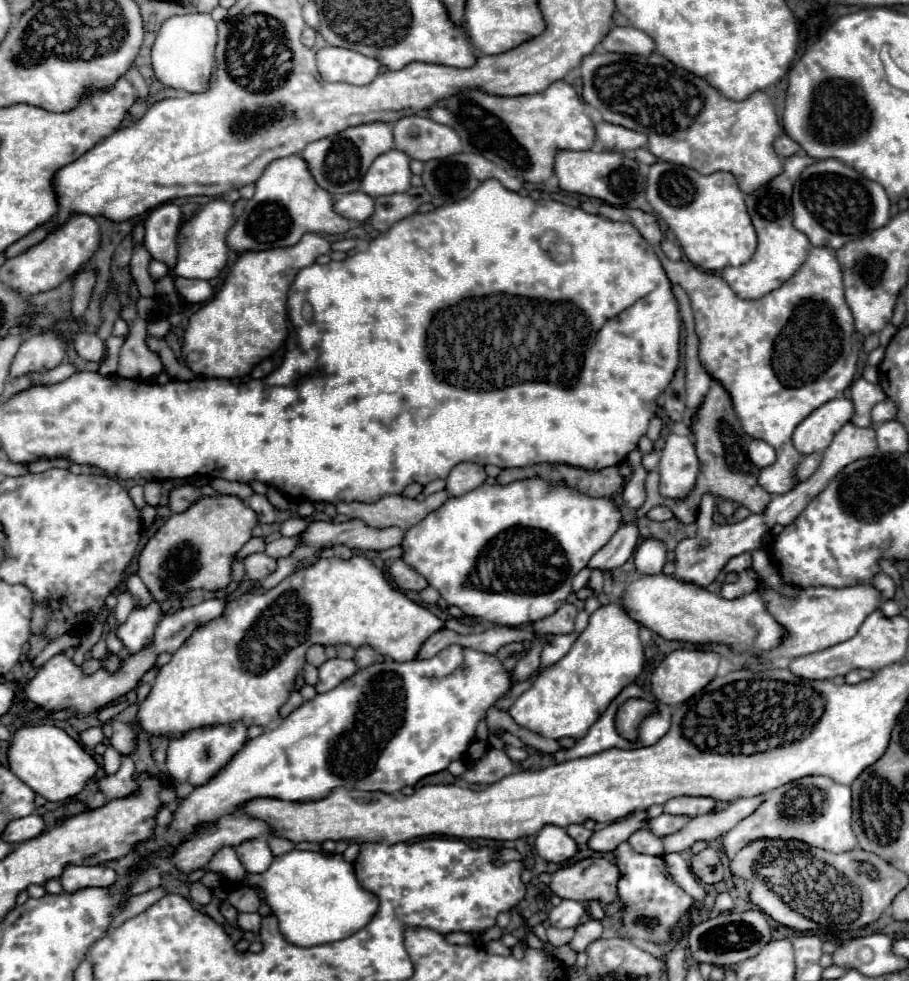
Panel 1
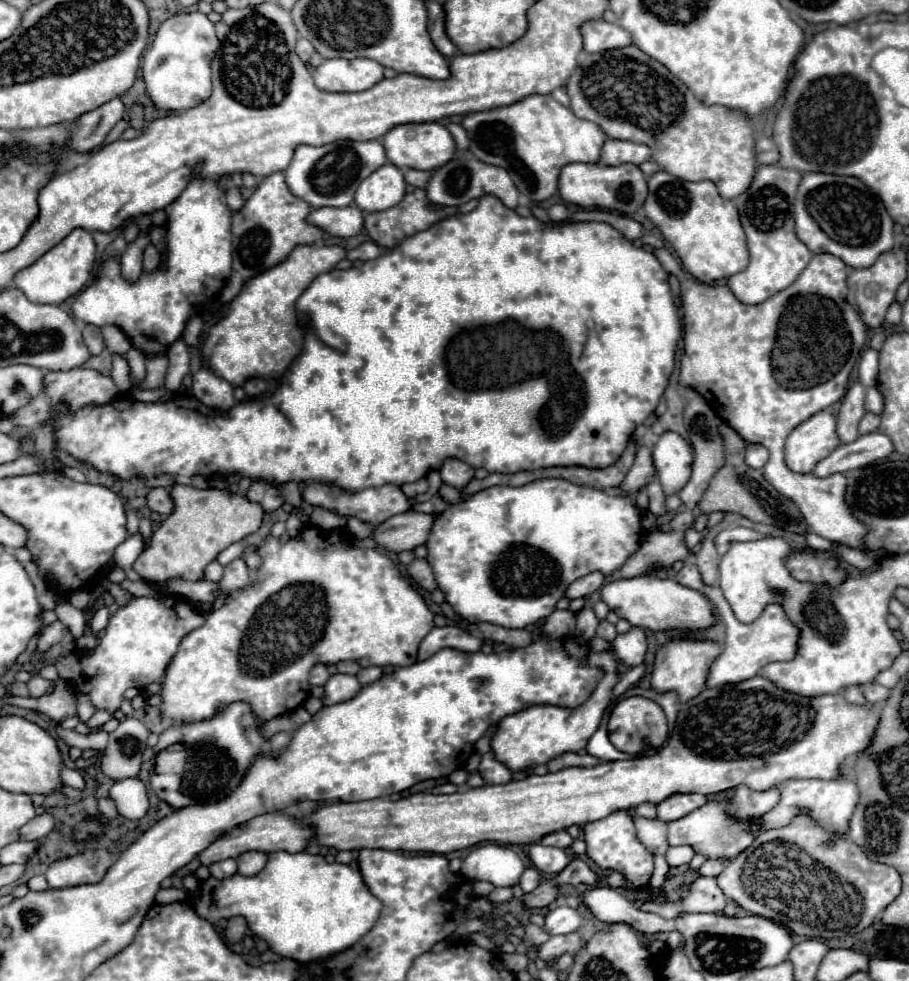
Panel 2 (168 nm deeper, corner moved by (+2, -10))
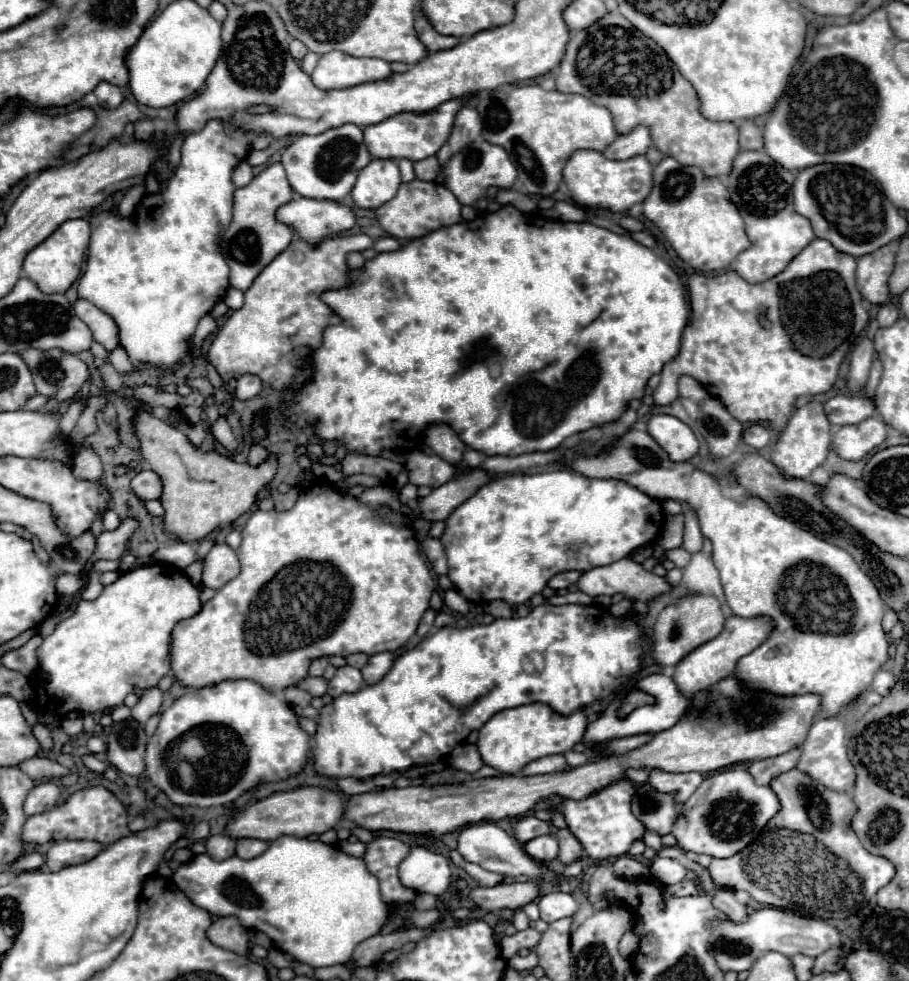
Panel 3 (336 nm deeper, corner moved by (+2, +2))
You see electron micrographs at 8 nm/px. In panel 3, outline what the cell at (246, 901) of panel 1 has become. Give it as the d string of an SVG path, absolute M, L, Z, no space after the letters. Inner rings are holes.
M226 916L212 922L212 926L206 930L206 936L212 944L236 952L240 956L248 956L248 930L242 928L238 918Z

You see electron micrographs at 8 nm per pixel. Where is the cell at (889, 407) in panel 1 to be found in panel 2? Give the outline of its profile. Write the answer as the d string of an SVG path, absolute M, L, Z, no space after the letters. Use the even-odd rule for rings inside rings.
M868 412L868 414L864 414L864 418L860 420L858 430L860 430L860 434L870 434L870 432L878 430L878 426L880 426L880 416Z

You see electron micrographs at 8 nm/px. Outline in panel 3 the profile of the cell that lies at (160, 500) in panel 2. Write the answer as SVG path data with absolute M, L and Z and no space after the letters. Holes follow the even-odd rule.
M142 470L138 472L132 482L130 482L134 494L140 498L140 500L158 500L160 494L162 494L162 482L160 482L160 476L152 470Z

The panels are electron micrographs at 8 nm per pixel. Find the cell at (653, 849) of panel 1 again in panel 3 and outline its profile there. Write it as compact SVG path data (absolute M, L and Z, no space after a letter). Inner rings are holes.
M650 784L636 786L632 796L632 814L646 826L646 830L660 836L670 834L678 816L674 794L658 792Z

